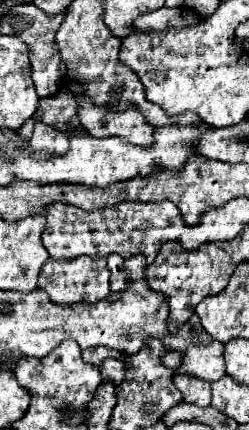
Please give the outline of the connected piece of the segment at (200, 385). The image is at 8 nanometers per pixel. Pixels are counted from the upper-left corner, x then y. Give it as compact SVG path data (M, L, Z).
M175 373L173 381L181 391L185 403L193 403L199 407L211 405L211 383L201 381L189 373Z

